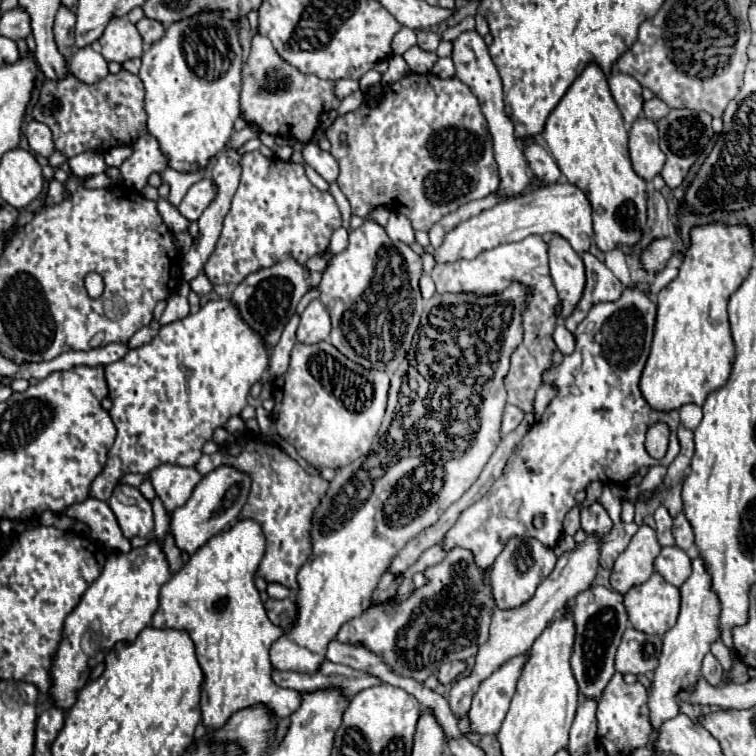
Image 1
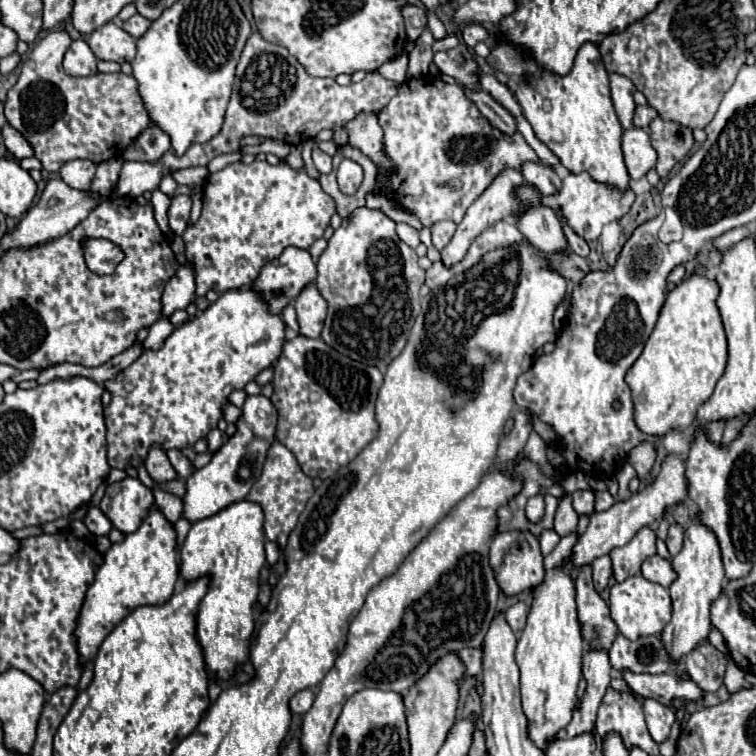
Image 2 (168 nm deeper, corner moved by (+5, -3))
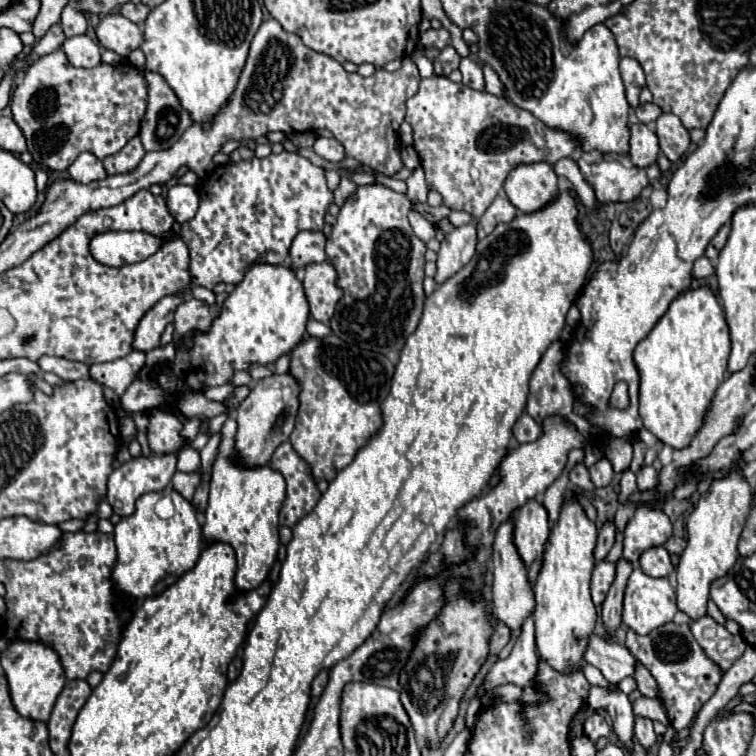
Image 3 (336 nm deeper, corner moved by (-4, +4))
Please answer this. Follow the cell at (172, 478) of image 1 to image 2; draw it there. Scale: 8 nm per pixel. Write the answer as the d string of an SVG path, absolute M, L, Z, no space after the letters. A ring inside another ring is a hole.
M154 445L148 453L148 459L144 463L146 471L150 473L150 477L156 481L156 483L166 483L166 481L174 481L178 475L174 471L174 467L170 465L168 457L166 457L166 451L160 447L160 445Z

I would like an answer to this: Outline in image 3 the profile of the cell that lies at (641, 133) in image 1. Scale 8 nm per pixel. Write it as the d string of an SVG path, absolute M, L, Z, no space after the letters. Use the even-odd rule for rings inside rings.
M633 124L629 140L629 160L639 168L647 168L657 160L657 154L659 140L655 132L647 124Z

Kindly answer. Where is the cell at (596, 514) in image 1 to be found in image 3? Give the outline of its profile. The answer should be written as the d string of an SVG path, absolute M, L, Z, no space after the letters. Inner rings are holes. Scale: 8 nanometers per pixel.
M601 458L599 462L595 462L595 464L589 468L589 474L591 474L593 484L595 484L597 488L601 488L601 486L611 484L611 480L613 480L613 476L615 476L615 470L613 470L613 466L611 466L611 462L609 462L607 458Z

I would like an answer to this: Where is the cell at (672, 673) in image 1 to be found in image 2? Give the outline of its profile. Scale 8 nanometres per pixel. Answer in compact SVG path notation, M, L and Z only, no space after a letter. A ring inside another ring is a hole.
M692 519L692 525L684 533L684 549L672 557L672 567L678 573L676 581L670 585L670 595L672 595L672 619L664 627L660 639L670 655L672 661L682 661L698 643L708 641L708 635L712 631L712 621L710 621L710 607L714 599L724 589L726 577L724 577L724 567L720 559L720 547L716 541L716 535L704 527L702 523Z

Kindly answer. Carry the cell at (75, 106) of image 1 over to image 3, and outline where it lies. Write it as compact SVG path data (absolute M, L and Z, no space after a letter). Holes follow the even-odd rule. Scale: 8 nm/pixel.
M55 50L43 58L37 58L23 76L23 82L15 88L11 98L13 120L27 138L27 150L33 162L43 170L61 172L71 166L71 162L81 152L91 152L99 160L119 152L137 132L141 118L147 108L147 84L143 74L127 64L99 64L95 68L75 68L67 62L63 50Z

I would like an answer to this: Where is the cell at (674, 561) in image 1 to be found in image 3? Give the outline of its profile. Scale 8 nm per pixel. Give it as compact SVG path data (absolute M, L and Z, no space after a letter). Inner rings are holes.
M663 546L645 550L639 558L639 566L647 576L655 576L655 578L669 576L669 572L673 570L671 560L669 560L669 552Z

